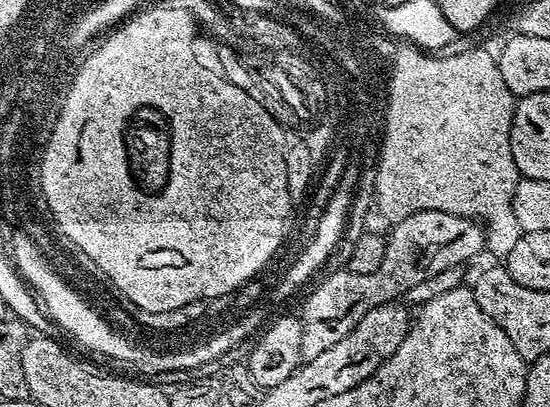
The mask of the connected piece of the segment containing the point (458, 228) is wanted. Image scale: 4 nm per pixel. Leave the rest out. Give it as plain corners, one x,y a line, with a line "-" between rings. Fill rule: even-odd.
420,211
411,213
411,217
406,219
396,220
392,227
393,232
388,232
385,240
383,265
379,265
375,273
360,275
344,269
324,276
331,287
331,303
329,309
321,313
321,321
301,325
302,360
319,357
319,353
323,353
323,349
331,349
335,341
343,341
343,337
347,337
347,333
351,333
366,313
371,313
371,309
400,300
407,289
411,289
411,285
419,285
423,277
439,273
447,267
465,264
467,259
482,254
485,245
481,224
455,213

